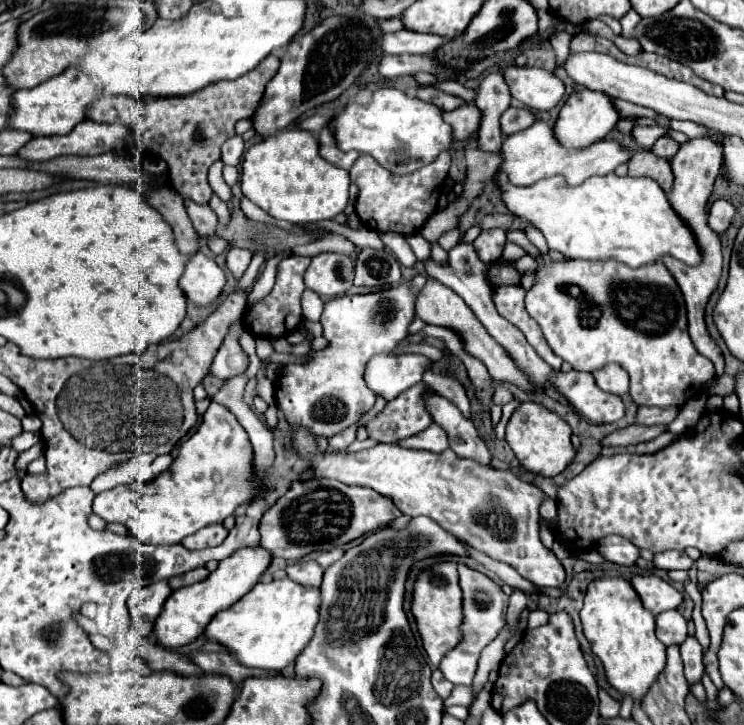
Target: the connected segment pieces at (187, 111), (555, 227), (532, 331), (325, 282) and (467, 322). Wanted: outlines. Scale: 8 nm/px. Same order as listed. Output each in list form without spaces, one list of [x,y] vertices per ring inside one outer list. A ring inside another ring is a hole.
[[[269,55],[247,75],[209,85],[185,97],[163,97],[163,99],[129,99],[129,97],[99,97],[85,111],[85,119],[95,123],[123,123],[139,131],[143,127],[143,141],[157,143],[157,155],[169,165],[169,179],[173,189],[199,205],[207,205],[213,197],[207,183],[207,169],[221,157],[221,145],[235,135],[235,123],[239,119],[249,119],[257,109],[265,85],[275,77],[279,69],[279,57]],[[143,115],[143,123],[139,119]],[[203,129],[205,139],[201,143],[193,141],[193,133]]]
[[[615,173],[605,177],[589,177],[577,187],[567,187],[561,177],[541,179],[531,187],[517,187],[511,185],[505,175],[499,177],[499,189],[503,191],[503,201],[507,209],[519,217],[525,217],[533,223],[547,239],[549,249],[563,253],[569,259],[587,259],[587,261],[605,261],[615,259],[625,263],[627,267],[643,267],[671,255],[687,265],[699,265],[703,255],[701,247],[687,223],[673,211],[665,191],[653,181],[645,177],[617,177]]]
[[[519,285],[497,287],[493,291],[493,303],[495,303],[501,317],[505,317],[517,329],[523,331],[529,345],[537,351],[537,355],[543,361],[547,361],[553,369],[561,369],[563,359],[553,355],[553,351],[549,351],[549,345],[545,343],[545,337],[541,335],[541,329],[537,327],[537,323],[533,323],[533,319],[529,319],[529,313],[525,311],[525,289],[519,289]]]
[[[319,253],[311,259],[305,273],[305,285],[321,297],[347,293],[353,285],[353,263],[339,253]]]
[[[427,279],[425,287],[421,289],[419,297],[417,297],[417,315],[425,321],[425,323],[431,323],[431,325],[445,325],[445,327],[451,327],[455,329],[463,341],[465,341],[465,349],[475,355],[477,359],[481,359],[487,369],[489,369],[489,375],[497,381],[511,381],[515,383],[517,387],[529,391],[533,387],[533,383],[529,383],[529,379],[525,375],[521,375],[521,371],[515,367],[515,363],[509,359],[509,355],[501,349],[501,345],[495,343],[495,339],[485,331],[485,327],[477,321],[477,317],[473,315],[473,311],[465,305],[465,301],[455,293],[451,291],[449,287],[445,287],[443,283],[439,283],[437,279]]]

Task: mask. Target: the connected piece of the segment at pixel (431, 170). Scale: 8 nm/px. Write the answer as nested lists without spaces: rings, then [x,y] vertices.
[[[441,153],[437,161],[425,165],[409,175],[393,175],[385,171],[373,157],[361,155],[351,167],[351,181],[359,187],[359,197],[355,201],[355,211],[361,223],[373,231],[397,231],[401,235],[415,235],[421,231],[425,221],[437,211],[437,201],[443,191],[443,183],[449,171],[451,157]]]

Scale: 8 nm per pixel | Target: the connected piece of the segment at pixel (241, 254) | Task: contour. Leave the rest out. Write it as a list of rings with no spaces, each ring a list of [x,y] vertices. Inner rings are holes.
[[[231,247],[227,251],[227,267],[231,269],[231,273],[241,279],[241,275],[245,273],[247,265],[251,263],[251,257],[253,253],[249,249],[239,249],[239,247]]]

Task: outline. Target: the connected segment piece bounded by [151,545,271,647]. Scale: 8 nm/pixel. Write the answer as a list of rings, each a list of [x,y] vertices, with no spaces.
[[[259,545],[245,547],[245,549],[239,549],[237,553],[233,553],[231,557],[227,557],[225,561],[221,561],[219,567],[205,581],[199,581],[189,587],[181,587],[177,591],[173,591],[169,595],[169,599],[165,601],[163,611],[157,617],[157,623],[153,625],[153,631],[151,631],[157,639],[157,645],[183,647],[183,645],[189,645],[191,641],[195,641],[205,631],[205,627],[215,617],[215,613],[231,607],[259,581],[261,573],[267,569],[269,563],[271,563],[269,551],[265,551]]]

